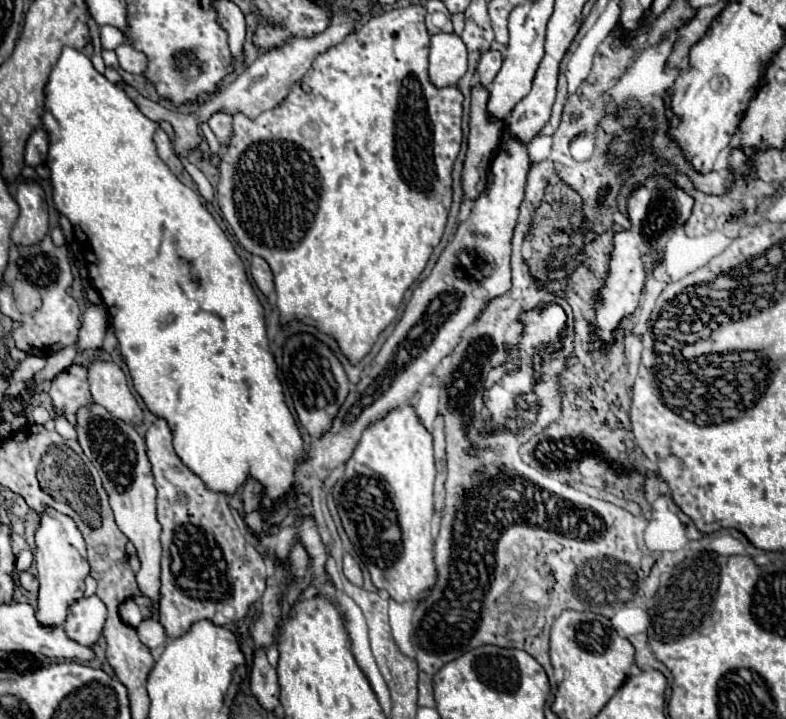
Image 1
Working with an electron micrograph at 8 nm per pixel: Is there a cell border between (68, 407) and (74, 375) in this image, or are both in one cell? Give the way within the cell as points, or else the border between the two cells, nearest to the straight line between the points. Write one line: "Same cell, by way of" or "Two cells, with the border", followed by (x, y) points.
Same cell, by way of (69, 391)

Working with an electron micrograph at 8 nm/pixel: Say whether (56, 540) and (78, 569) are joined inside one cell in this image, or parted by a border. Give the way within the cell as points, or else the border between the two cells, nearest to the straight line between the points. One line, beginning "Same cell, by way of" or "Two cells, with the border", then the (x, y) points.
Same cell, by way of (61, 558)

